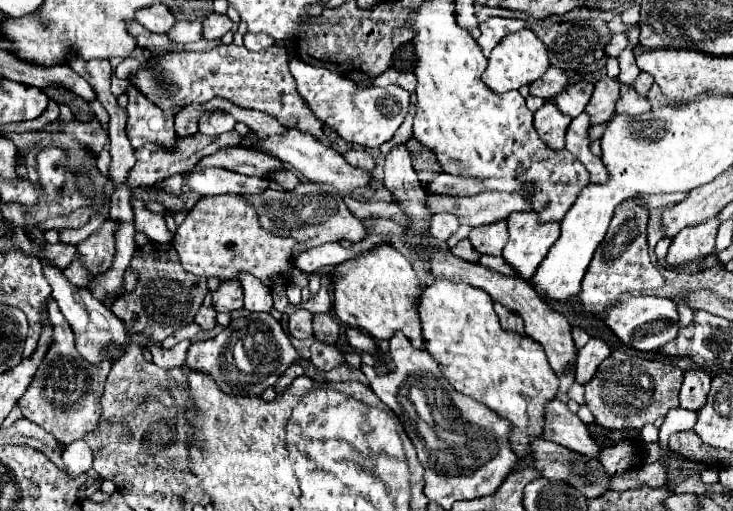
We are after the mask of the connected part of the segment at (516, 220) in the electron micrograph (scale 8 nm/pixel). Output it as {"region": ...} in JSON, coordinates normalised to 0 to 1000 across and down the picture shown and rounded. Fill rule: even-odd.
{"region":[[[700,415],[692,427],[692,442],[694,474],[686,505],[711,544],[722,548],[760,474],[765,434],[735,434],[730,415]]]}

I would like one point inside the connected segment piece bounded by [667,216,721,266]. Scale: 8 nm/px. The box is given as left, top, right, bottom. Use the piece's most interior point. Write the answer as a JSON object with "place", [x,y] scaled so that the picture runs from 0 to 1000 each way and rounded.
{"place":[952,470]}

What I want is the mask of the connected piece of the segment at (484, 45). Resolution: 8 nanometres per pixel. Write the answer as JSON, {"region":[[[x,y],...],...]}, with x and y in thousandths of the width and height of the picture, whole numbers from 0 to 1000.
{"region":[[[670,31],[662,43],[653,47],[653,63],[656,70],[651,74],[651,86],[656,90],[656,98],[662,102],[662,110],[670,106],[670,98],[683,82],[686,70],[692,70],[694,63],[705,63],[716,55],[716,39],[711,35],[681,35],[681,31]]]}

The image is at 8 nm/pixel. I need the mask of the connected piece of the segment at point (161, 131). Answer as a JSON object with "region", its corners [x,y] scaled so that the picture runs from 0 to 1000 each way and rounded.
{"region":[[[176,168],[173,184],[176,184],[173,266],[179,274],[179,286],[192,290],[192,282],[198,278],[214,278],[214,282],[236,278],[239,223],[220,215],[184,168]]]}

